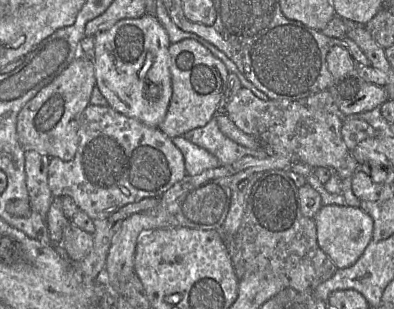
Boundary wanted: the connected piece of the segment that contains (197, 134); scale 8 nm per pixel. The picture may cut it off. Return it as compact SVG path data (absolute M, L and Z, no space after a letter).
M216 115L202 127L186 132L183 137L214 155L221 166L231 166L243 157L266 159L269 155L261 148L253 150L226 137L219 129Z

